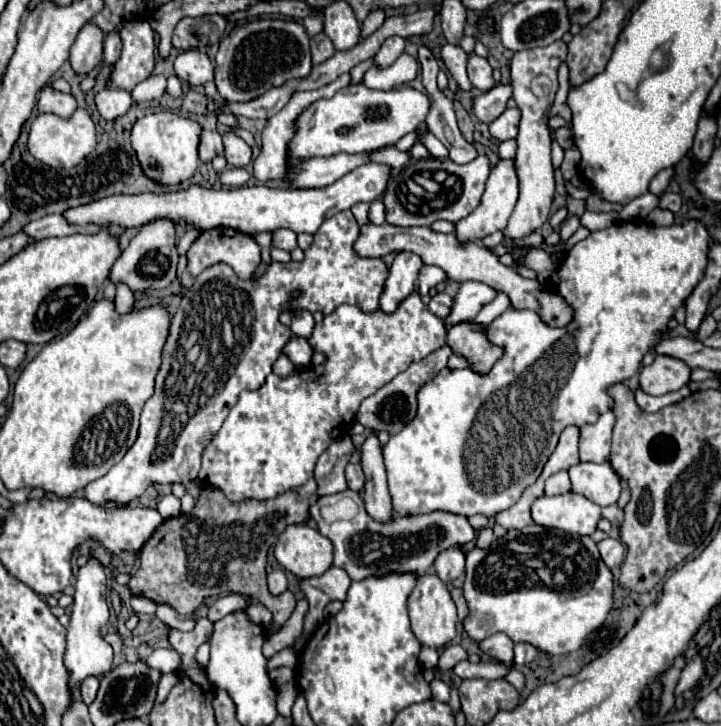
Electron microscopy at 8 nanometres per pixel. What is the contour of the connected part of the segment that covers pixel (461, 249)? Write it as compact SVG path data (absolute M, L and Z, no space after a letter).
M361 225L359 239L355 241L355 253L359 257L383 257L387 253L399 253L399 251L413 251L417 253L425 265L437 265L441 267L451 281L463 283L463 281L479 281L489 287L493 287L499 293L505 293L511 301L511 307L515 309L531 309L539 313L543 323L549 327L565 327L573 319L573 307L555 291L545 289L539 281L523 279L513 267L503 265L487 247L481 243L467 243L461 245L457 237L437 233L431 227L395 227L395 225Z

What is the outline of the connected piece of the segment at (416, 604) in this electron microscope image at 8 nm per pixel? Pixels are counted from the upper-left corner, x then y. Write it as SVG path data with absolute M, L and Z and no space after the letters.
M429 573L417 579L417 587L409 595L409 619L411 619L411 631L421 645L443 649L449 641L453 641L457 627L457 611L447 585L437 575Z

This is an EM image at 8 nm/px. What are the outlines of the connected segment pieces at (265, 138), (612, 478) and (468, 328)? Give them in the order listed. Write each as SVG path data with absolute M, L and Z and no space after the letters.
M339 75L335 81L331 81L327 87L319 87L315 91L295 91L295 95L291 95L289 103L277 113L273 115L263 131L261 131L261 153L259 157L253 161L253 173L255 177L265 183L265 181L273 181L273 179L283 179L283 175L287 173L287 161L289 161L289 155L287 155L287 143L295 137L295 119L311 105L315 103L317 99L329 99L331 95L335 95L339 89L347 87L349 85L349 75Z
M577 463L569 467L571 491L599 503L601 507L613 505L621 493L621 479L609 463Z
M461 321L453 325L447 331L447 345L479 375L491 371L491 367L503 357L503 347L489 343L485 327L473 321Z

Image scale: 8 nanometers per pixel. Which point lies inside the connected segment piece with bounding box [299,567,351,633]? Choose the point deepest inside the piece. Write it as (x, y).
(333, 584)

